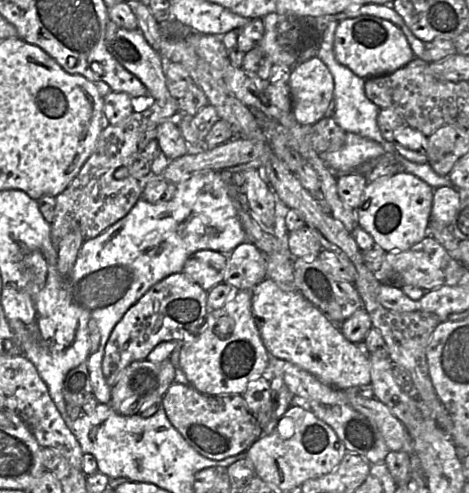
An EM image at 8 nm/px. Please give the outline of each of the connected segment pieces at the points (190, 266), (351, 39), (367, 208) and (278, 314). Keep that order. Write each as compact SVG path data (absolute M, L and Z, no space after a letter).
M199 250L184 263L182 273L208 292L223 283L227 267L227 255L213 250Z
M370 15L347 18L338 23L333 53L338 63L363 79L392 73L415 58L405 35L396 25Z
M405 171L369 181L357 207L358 225L385 251L408 250L428 235L433 193L428 183Z
M265 278L252 290L252 313L262 342L270 357L285 360L339 390L371 384L370 364L362 345L348 341L338 323L332 323L299 291L283 290Z

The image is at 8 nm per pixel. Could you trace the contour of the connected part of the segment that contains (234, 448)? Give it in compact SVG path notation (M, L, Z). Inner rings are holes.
M173 382L162 398L162 407L186 442L201 456L211 460L244 453L262 436L262 429L239 394L206 395L190 384Z

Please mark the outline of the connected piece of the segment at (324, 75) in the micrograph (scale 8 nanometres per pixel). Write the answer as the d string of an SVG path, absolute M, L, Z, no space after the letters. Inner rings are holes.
M317 57L292 67L288 82L297 123L312 125L328 115L334 92L333 76Z

